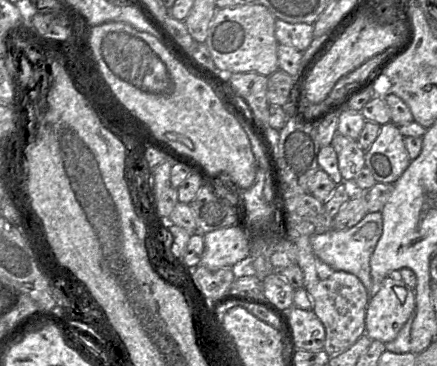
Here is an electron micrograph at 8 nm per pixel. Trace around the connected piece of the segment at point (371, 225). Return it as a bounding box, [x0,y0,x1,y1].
[310,212,383,301]

